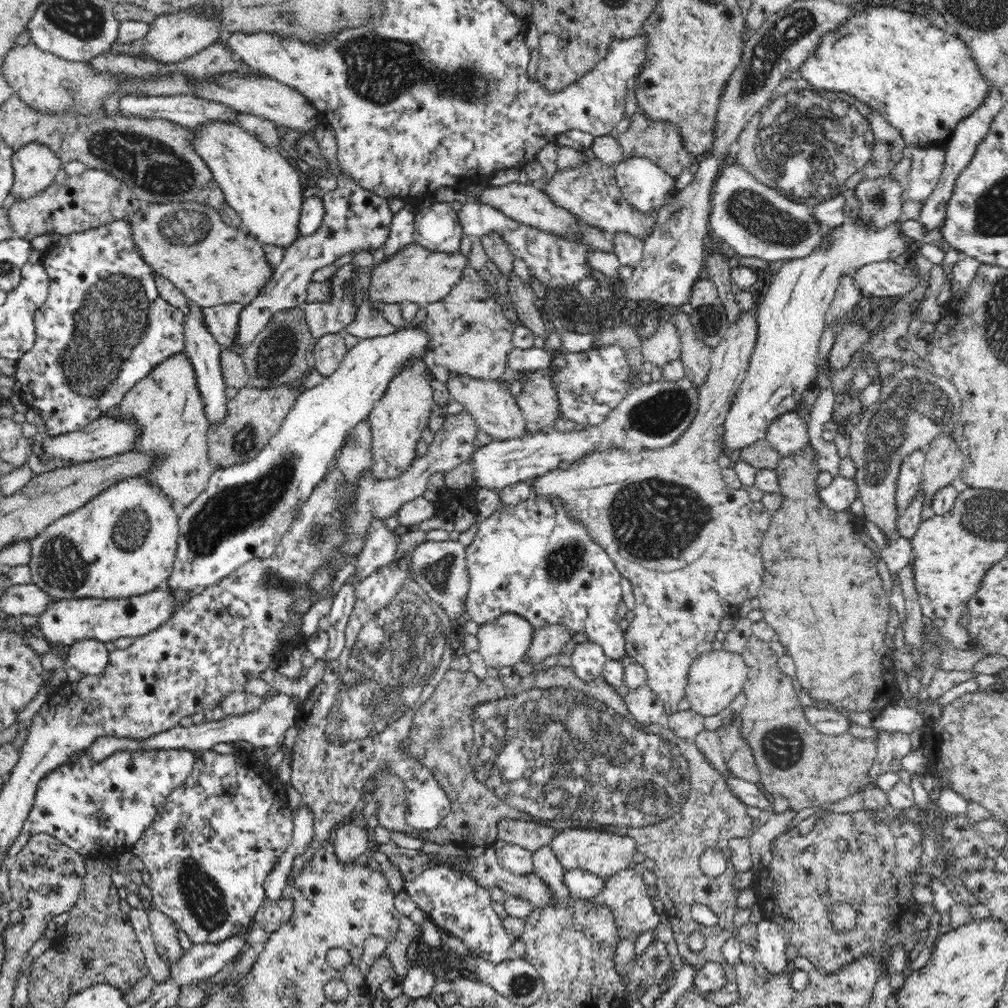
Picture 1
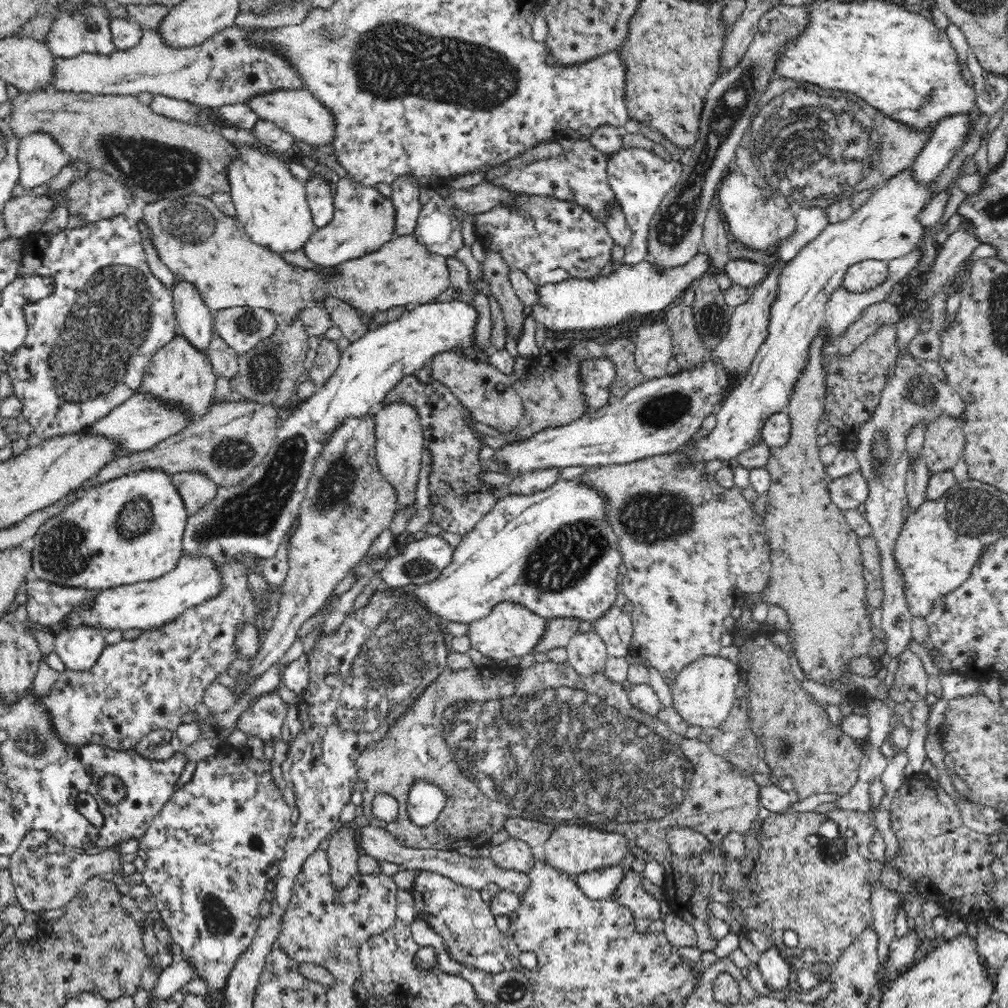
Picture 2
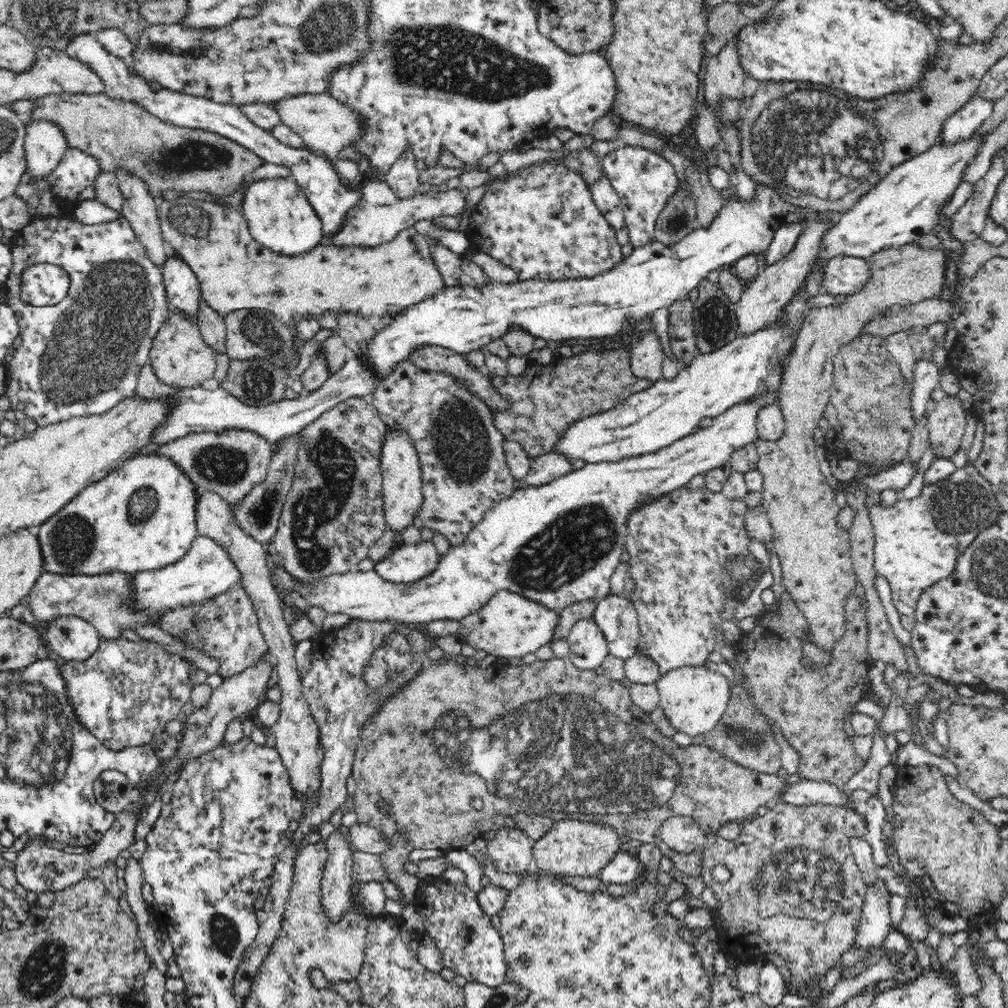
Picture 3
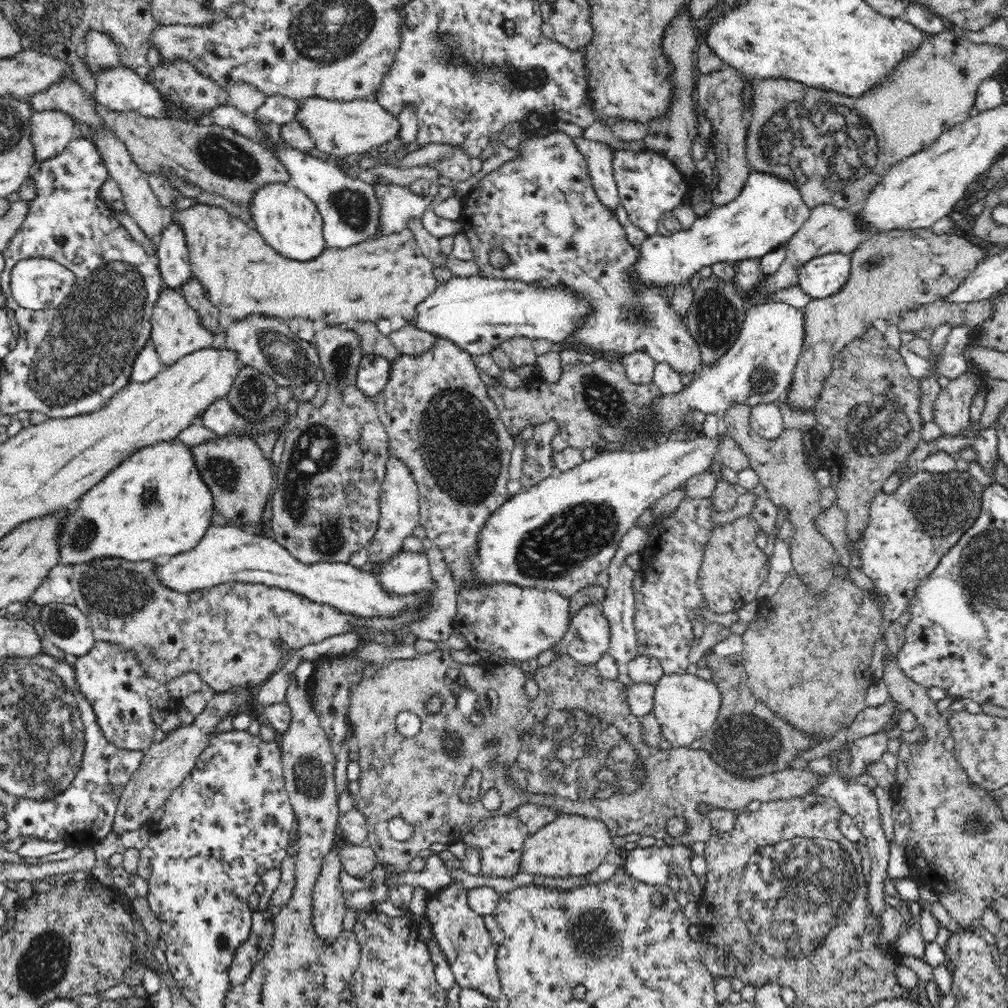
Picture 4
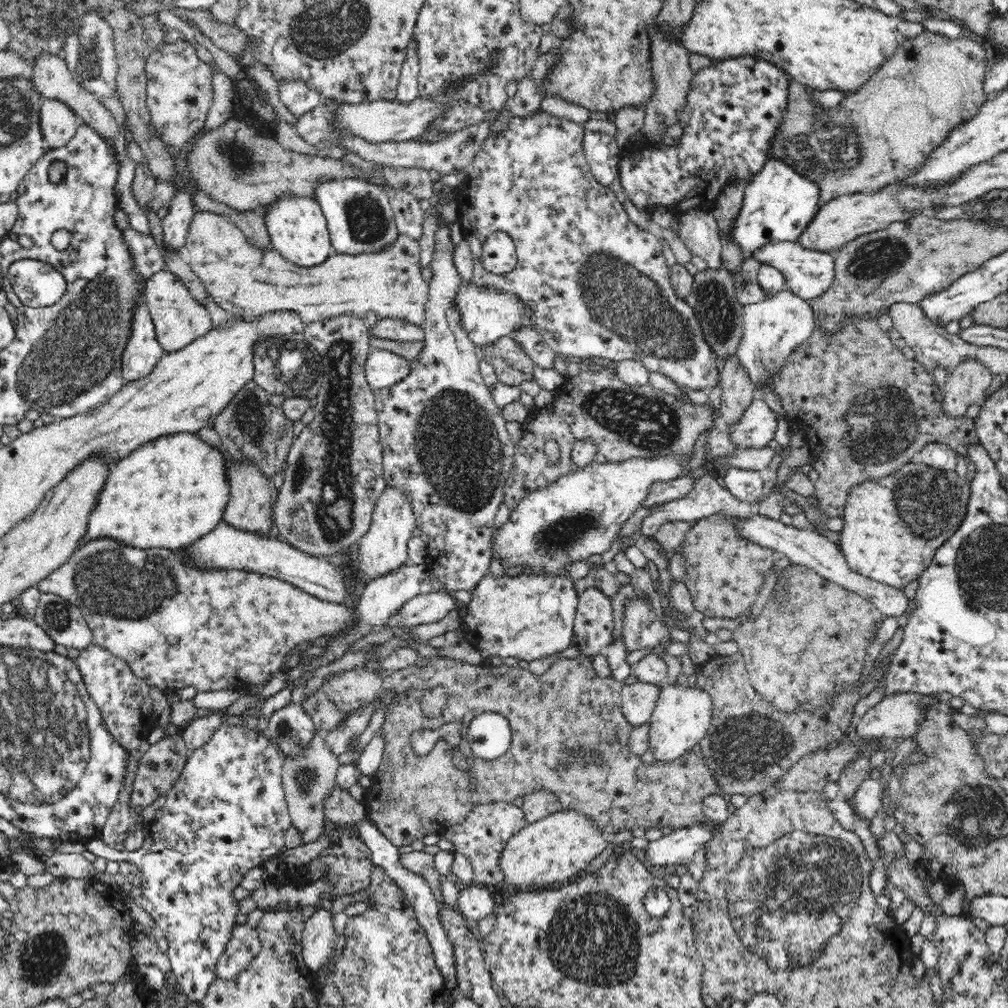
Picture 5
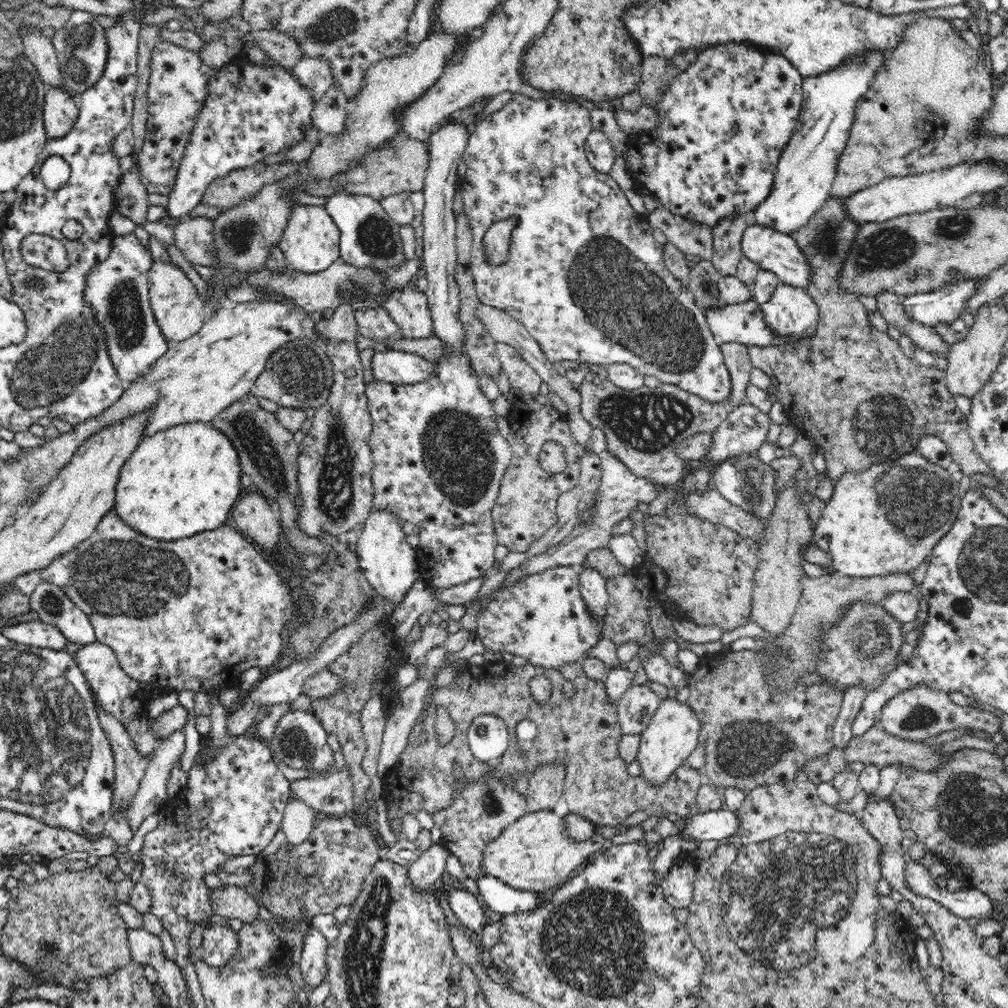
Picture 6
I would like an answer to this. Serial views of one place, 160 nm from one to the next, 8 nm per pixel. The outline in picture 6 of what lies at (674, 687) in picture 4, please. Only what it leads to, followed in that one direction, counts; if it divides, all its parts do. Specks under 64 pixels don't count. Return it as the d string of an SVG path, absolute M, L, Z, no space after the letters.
M676 698L660 701L646 730L641 732L637 754L641 774L652 784L664 782L696 750L699 745L700 727L701 721L687 702L682 703Z

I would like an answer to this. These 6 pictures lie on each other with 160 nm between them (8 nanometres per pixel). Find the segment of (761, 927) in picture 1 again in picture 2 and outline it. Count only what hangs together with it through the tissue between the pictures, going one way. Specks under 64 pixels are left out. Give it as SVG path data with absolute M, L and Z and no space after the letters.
M771 940L770 946L761 954L759 970L764 983L774 989L784 989L790 980L790 966L786 955Z

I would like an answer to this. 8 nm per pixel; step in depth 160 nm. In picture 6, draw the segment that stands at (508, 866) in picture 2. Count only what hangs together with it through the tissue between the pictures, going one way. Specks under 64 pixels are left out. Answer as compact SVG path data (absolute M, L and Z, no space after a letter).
M490 775L481 781L469 782L460 789L449 807L433 814L433 821L444 837L442 846L460 860L468 878L477 881L487 875L482 867L486 846L500 838L507 826L526 813L526 799L518 794L515 786L512 787L512 783L504 784L498 778L494 778L494 775Z

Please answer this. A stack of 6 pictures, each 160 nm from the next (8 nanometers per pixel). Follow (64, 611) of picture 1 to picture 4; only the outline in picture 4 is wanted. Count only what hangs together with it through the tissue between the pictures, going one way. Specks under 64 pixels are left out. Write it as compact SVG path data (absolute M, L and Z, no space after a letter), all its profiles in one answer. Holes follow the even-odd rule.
M720 425L715 438L706 435L694 440L685 437L658 442L648 449L599 451L588 461L566 472L555 473L541 480L529 490L510 496L500 509L492 512L486 524L478 532L476 560L472 560L472 576L464 582L456 582L456 592L461 593L476 585L508 583L520 587L536 587L544 591L558 591L569 599L579 590L595 585L598 575L610 566L621 538L630 530L638 516L659 499L675 491L696 474L708 471L718 460L718 445L729 434ZM212 526L200 542L188 552L170 557L165 564L154 564L160 585L178 593L203 591L222 583L263 584L288 590L312 602L328 605L360 618L394 618L402 613L419 611L431 604L434 587L410 594L388 592L376 575L376 569L360 569L350 563L302 563L292 557L272 538L256 536L234 526Z

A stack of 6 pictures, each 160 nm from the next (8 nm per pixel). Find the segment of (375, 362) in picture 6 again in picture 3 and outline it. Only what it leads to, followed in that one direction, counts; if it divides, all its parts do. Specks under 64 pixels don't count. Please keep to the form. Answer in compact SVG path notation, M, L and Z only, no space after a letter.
M358 358L346 361L346 364L328 378L325 384L313 392L303 393L294 400L280 400L263 407L249 406L238 398L224 391L221 387L216 390L205 390L204 388L190 388L178 390L163 384L156 378L150 363L146 363L137 383L134 398L143 402L162 402L169 400L166 419L154 431L151 442L160 446L169 441L183 438L191 433L221 432L227 429L244 429L266 438L268 442L275 445L278 441L295 433L300 433L306 426L315 422L327 410L336 407L340 402L348 398L369 398L377 388L377 382L371 372L361 366Z

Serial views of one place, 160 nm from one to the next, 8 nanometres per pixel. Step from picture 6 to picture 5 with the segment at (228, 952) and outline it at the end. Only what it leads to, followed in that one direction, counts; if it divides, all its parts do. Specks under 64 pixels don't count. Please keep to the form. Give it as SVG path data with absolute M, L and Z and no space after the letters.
M242 924L234 927L226 950L216 963L218 977L224 981L233 980L241 974L258 956L262 943L257 927Z

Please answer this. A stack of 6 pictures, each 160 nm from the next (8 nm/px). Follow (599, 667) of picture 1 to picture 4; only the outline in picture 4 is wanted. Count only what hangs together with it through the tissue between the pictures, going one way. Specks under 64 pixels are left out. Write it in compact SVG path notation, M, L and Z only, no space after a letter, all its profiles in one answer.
M589 604L570 621L563 640L559 643L574 660L595 665L609 650L610 625L602 615L599 604Z

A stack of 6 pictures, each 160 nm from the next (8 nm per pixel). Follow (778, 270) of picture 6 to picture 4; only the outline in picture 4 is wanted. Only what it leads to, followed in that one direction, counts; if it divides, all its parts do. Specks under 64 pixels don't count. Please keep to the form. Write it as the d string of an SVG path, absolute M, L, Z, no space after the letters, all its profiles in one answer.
M828 253L814 257L799 268L799 287L813 299L821 299L840 292L848 282L851 255Z

